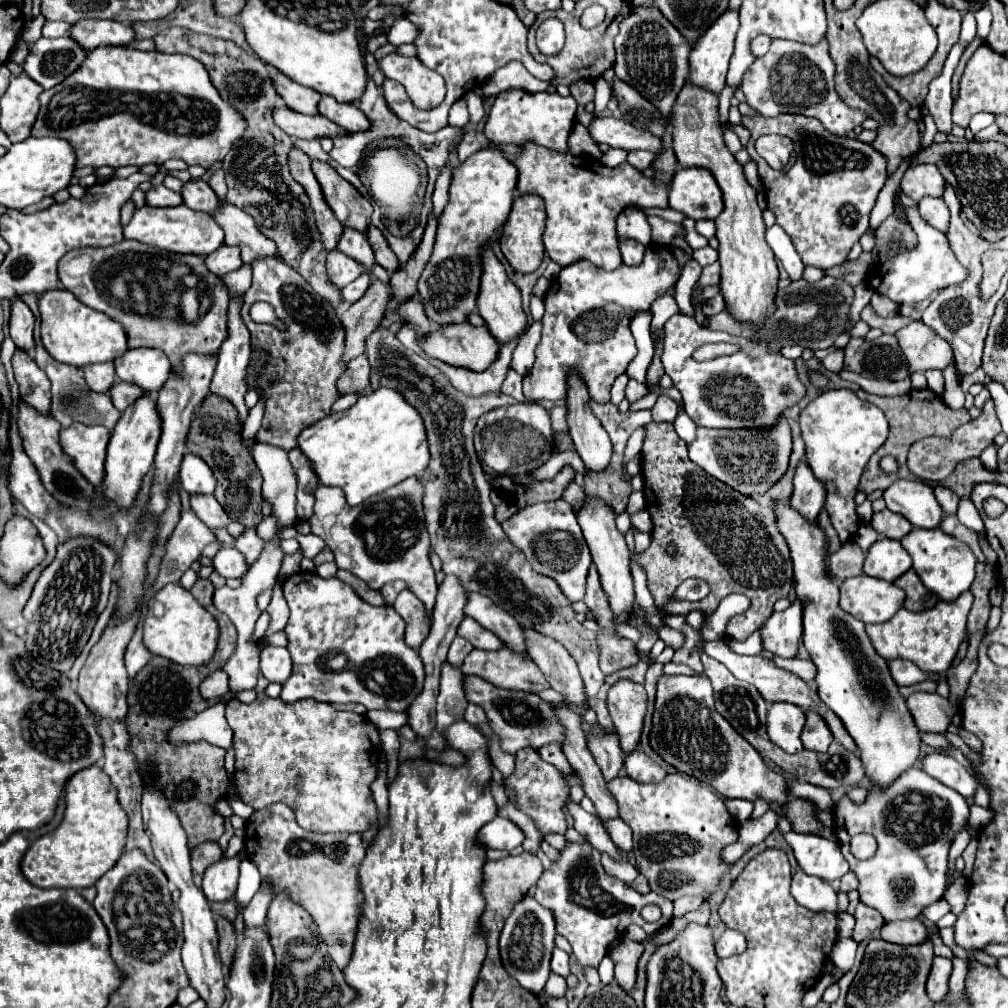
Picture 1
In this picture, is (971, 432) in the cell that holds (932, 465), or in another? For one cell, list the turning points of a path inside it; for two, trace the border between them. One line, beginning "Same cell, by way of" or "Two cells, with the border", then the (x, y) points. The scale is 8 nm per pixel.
Same cell, by way of (954, 443)

